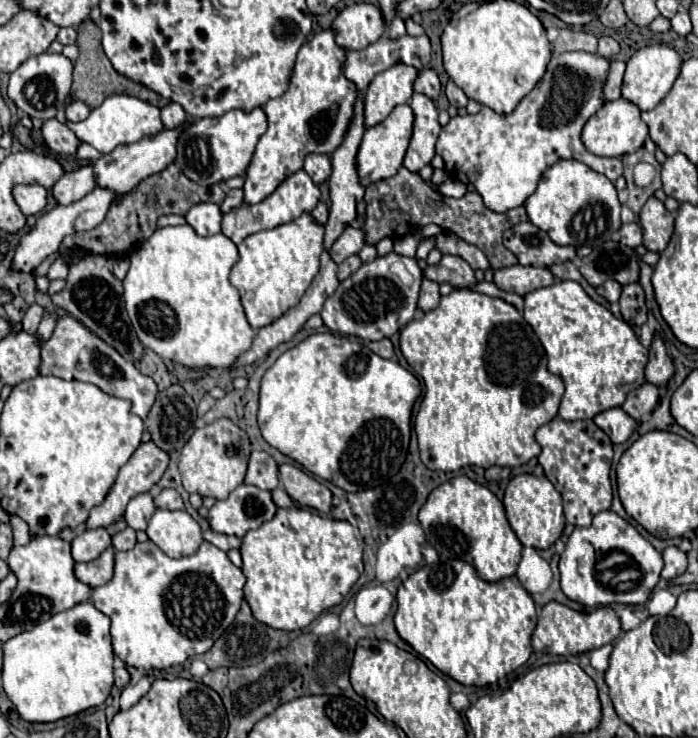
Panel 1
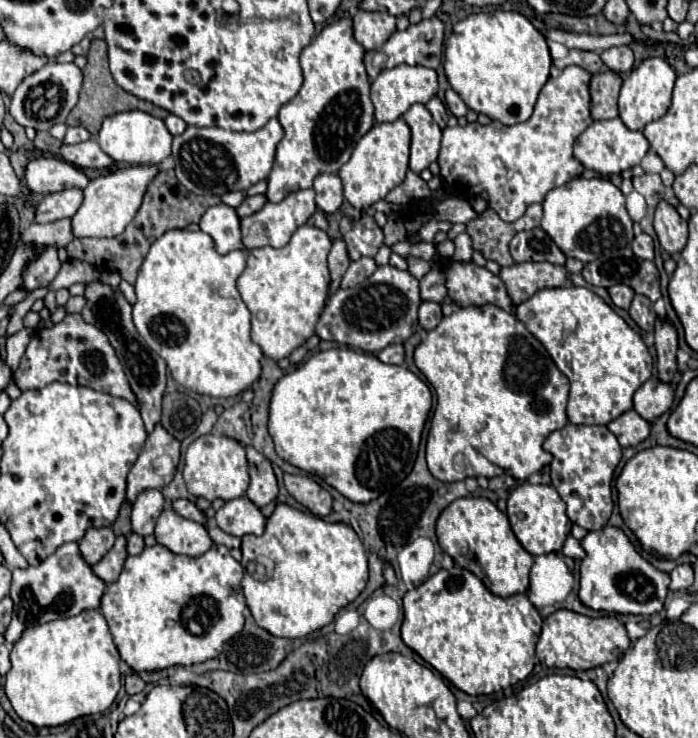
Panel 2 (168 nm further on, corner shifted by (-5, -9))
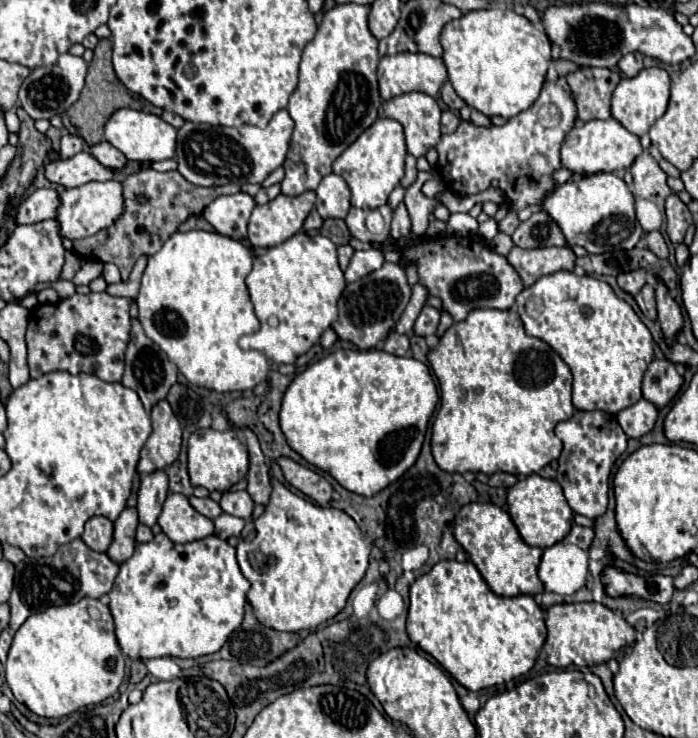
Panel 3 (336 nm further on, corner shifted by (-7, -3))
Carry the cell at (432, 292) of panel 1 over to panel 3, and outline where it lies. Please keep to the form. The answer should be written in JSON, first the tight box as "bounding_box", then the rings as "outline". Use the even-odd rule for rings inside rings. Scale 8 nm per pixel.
{"bounding_box":[414,306,440,336],"outline":[[[424,306],[416,324],[414,324],[414,334],[418,334],[418,336],[436,334],[438,322],[440,322],[440,310],[436,310],[432,306]]]}

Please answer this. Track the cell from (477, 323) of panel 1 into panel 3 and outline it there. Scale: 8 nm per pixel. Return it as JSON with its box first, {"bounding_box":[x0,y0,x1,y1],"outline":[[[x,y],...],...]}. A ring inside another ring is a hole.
{"bounding_box":[428,308,574,476],"outline":[[[488,308],[472,310],[466,320],[454,322],[444,332],[444,336],[438,340],[438,346],[428,352],[428,362],[430,362],[434,374],[440,382],[440,410],[438,410],[434,426],[432,426],[432,456],[444,472],[458,472],[458,474],[484,472],[488,476],[494,474],[494,472],[508,472],[508,474],[514,474],[514,476],[520,476],[520,474],[530,476],[530,474],[540,472],[546,464],[550,464],[552,460],[556,460],[560,456],[562,442],[556,438],[554,426],[562,420],[572,418],[572,414],[574,414],[574,406],[572,406],[572,398],[570,398],[570,394],[572,394],[572,374],[570,374],[570,368],[566,366],[566,362],[546,342],[542,342],[540,338],[528,336],[524,332],[522,320],[514,310],[488,310]]]}

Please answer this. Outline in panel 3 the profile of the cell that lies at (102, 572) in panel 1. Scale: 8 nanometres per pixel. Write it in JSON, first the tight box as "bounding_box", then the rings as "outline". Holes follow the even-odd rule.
{"bounding_box":[108,508,138,564],"outline":[[[124,508],[122,514],[116,518],[114,522],[114,540],[108,548],[108,556],[110,560],[114,560],[116,564],[126,562],[136,548],[136,526],[138,526],[138,514],[134,508]]]}

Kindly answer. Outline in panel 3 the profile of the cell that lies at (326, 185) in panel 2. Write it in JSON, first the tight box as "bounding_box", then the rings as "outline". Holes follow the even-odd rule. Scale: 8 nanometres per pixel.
{"bounding_box":[316,174,350,218],"outline":[[[328,174],[316,188],[316,210],[322,218],[344,218],[350,208],[350,190],[338,174]]]}

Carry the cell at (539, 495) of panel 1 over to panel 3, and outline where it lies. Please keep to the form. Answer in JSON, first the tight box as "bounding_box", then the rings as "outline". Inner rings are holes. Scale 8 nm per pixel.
{"bounding_box":[508,474,574,548],"outline":[[[532,474],[526,480],[516,482],[508,490],[508,512],[512,516],[512,522],[516,524],[522,540],[528,546],[536,546],[536,548],[548,548],[548,546],[554,546],[556,542],[564,540],[572,528],[572,516],[574,516],[574,512],[570,510],[566,498],[564,498],[560,484],[556,480],[548,480],[538,474]]]}

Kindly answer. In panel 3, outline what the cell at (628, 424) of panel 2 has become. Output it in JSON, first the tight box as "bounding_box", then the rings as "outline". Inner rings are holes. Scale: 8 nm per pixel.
{"bounding_box":[616,398,658,438],"outline":[[[642,398],[636,404],[632,404],[630,408],[624,408],[622,412],[618,412],[616,418],[628,438],[640,438],[654,428],[656,416],[658,416],[656,406]]]}

